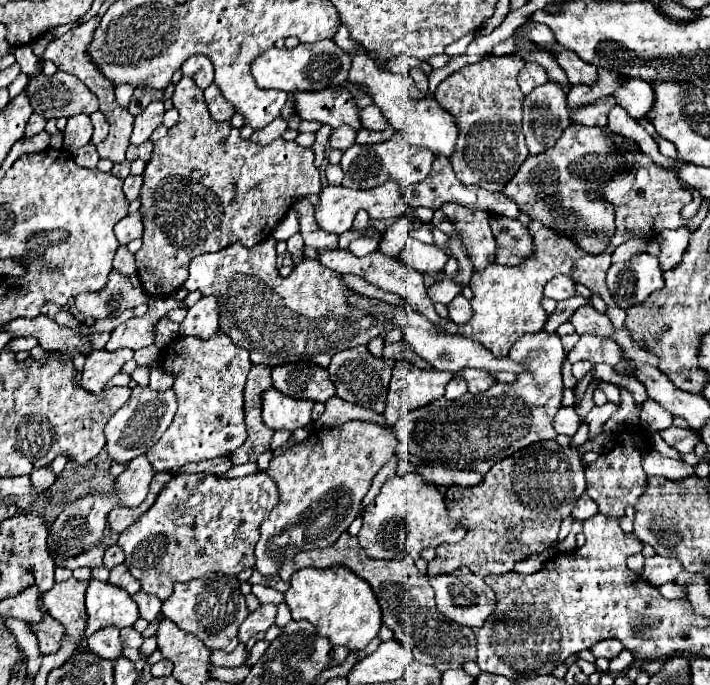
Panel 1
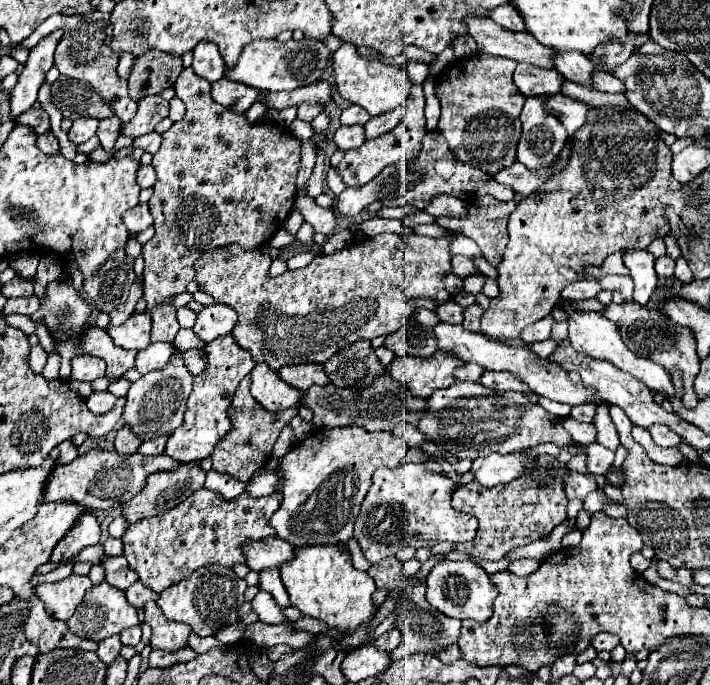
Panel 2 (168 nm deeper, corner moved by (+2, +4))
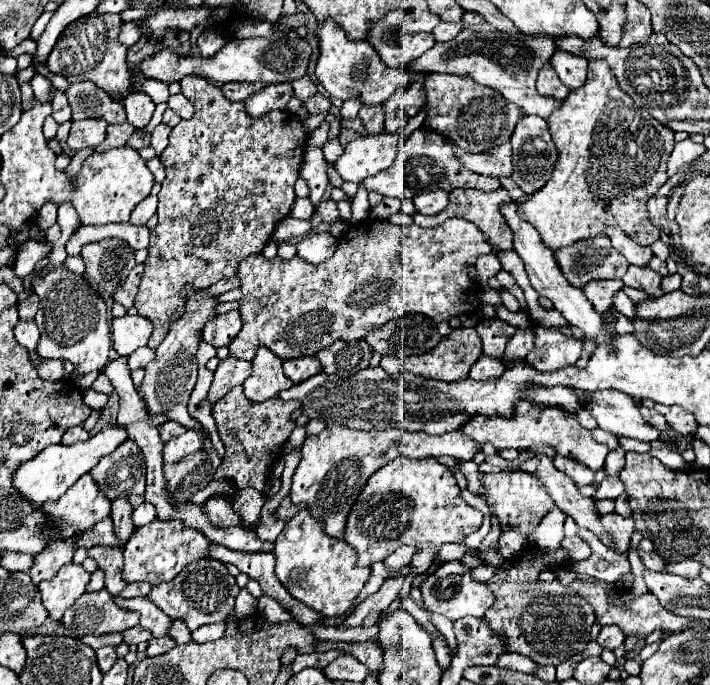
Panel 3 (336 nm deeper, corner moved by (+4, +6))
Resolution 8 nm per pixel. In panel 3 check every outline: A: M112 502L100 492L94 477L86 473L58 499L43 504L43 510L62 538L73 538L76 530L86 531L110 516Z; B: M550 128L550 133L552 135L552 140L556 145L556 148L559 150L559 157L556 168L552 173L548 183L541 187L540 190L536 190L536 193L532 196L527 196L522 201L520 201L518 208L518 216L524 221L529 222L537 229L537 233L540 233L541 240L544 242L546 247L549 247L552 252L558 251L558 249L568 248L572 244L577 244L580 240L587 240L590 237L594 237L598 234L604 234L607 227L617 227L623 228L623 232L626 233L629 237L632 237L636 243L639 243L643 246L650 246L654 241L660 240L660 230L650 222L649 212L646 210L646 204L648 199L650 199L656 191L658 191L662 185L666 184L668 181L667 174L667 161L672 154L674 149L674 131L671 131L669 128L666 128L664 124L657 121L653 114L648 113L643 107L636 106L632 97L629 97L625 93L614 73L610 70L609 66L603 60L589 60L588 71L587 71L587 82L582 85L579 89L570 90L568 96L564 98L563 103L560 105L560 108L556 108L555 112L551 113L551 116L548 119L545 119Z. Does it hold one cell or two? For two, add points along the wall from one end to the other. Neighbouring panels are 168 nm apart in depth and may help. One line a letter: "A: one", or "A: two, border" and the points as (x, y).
A: one
B: one

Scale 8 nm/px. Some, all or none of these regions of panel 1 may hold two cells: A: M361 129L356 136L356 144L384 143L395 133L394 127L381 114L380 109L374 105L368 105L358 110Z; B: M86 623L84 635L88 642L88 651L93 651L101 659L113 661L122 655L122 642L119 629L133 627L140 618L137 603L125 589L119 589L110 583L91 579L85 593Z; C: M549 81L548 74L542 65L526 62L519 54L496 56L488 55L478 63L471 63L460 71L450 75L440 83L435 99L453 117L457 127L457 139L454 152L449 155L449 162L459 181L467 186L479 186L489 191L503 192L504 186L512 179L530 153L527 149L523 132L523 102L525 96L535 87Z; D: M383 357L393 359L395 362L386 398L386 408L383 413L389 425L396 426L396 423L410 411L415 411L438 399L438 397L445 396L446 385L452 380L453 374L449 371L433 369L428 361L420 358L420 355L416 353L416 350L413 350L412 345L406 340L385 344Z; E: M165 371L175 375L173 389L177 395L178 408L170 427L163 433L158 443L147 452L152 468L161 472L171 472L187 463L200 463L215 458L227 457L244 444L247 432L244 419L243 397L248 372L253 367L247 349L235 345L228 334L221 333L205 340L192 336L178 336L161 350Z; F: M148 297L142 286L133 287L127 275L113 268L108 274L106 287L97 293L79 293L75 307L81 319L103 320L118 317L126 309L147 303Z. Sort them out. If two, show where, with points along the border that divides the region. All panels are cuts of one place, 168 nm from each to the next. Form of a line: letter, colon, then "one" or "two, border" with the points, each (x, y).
A: two, border (390, 125), (377, 131), (361, 128)
B: two, border (118, 630), (110, 625), (100, 629), (86, 639)
C: two, border (526, 62), (516, 77), (519, 89), (524, 96)
D: two, border (395, 362), (403, 359), (412, 362), (420, 368), (432, 369)
E: one
F: one

